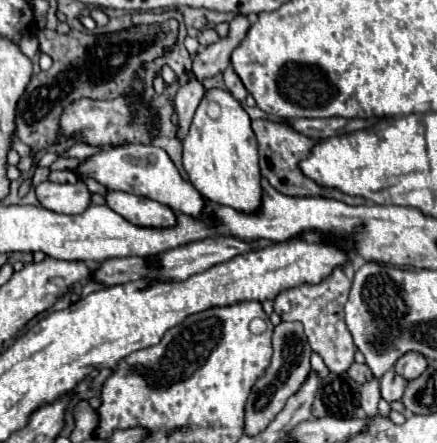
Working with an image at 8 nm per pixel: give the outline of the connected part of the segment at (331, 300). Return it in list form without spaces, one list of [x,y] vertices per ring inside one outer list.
[[[350,263],[344,267],[338,267],[328,279],[324,279],[318,285],[300,285],[282,291],[274,299],[274,311],[282,317],[282,321],[300,321],[304,325],[306,337],[310,341],[312,351],[316,351],[326,367],[332,373],[344,373],[354,363],[354,341],[348,333],[348,327],[344,323],[344,303],[348,299],[350,287],[354,279],[354,269]]]

